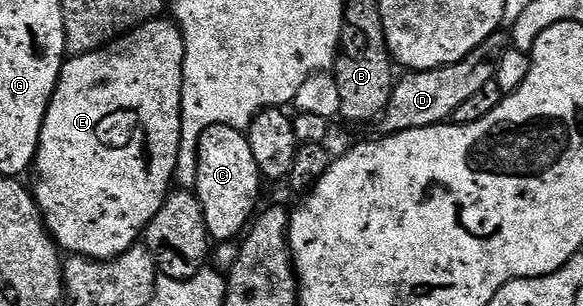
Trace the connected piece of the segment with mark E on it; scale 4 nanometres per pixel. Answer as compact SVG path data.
M160 16L153 22L147 22L139 26L130 34L124 34L122 38L104 46L101 50L94 50L88 54L76 54L68 57L63 64L63 71L55 85L55 91L51 97L51 103L47 109L47 115L41 128L39 147L35 153L33 163L33 175L35 174L35 186L33 193L35 205L43 214L43 220L47 224L47 230L55 239L60 251L71 256L81 258L94 258L97 262L108 262L111 258L120 258L131 246L136 245L144 237L153 216L161 208L161 204L167 199L172 189L171 177L175 174L175 165L179 162L181 151L181 128L183 127L183 65L185 64L185 44L183 34L174 21Z

